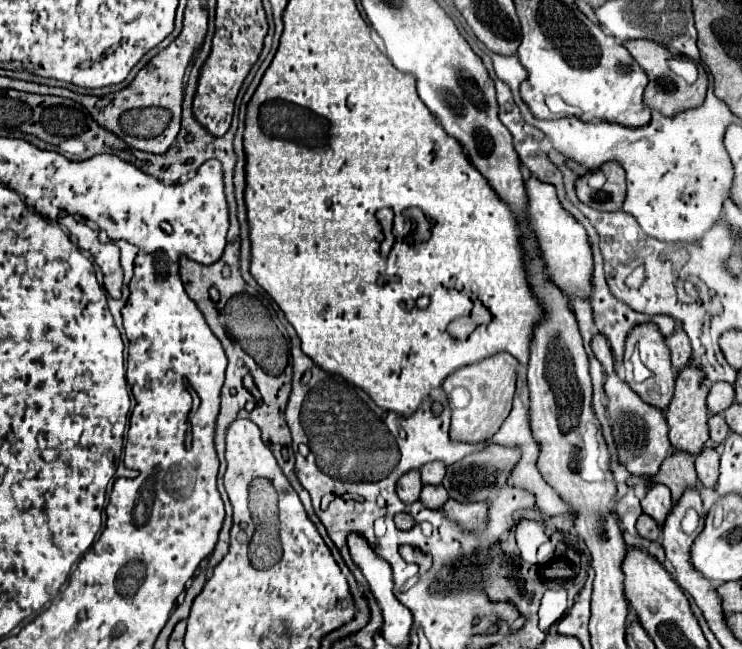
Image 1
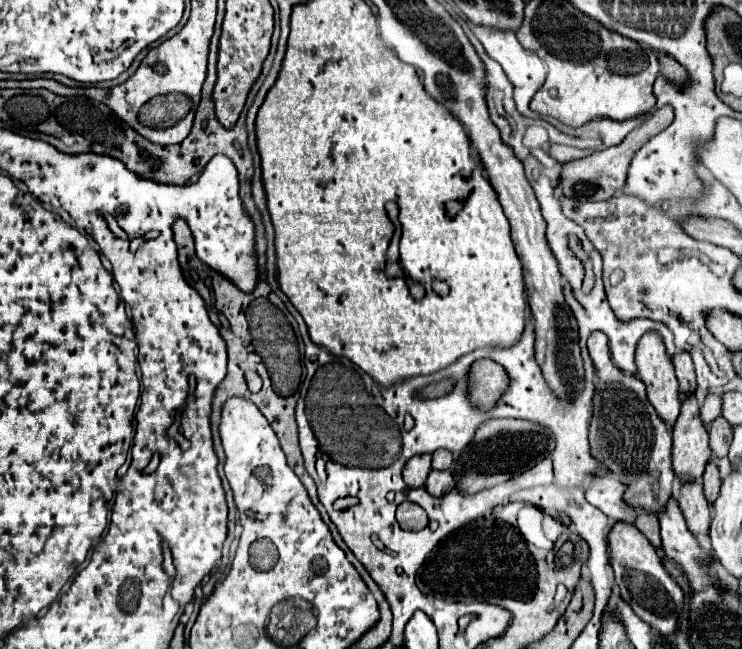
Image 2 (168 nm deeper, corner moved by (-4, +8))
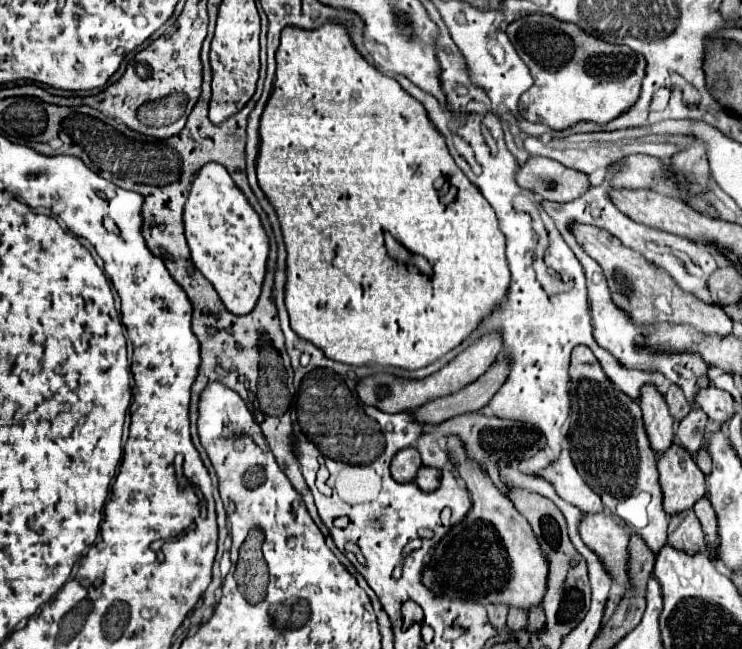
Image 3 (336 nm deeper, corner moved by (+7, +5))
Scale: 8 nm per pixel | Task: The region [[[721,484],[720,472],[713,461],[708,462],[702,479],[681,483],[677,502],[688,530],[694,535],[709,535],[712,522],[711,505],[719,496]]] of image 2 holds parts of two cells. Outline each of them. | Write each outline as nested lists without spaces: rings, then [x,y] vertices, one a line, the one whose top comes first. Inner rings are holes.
[[[713,461],[708,462],[705,468],[705,473],[703,473],[702,476],[702,486],[705,499],[709,505],[716,502],[720,493],[721,484],[722,478],[717,466],[713,463]]]
[[[702,479],[681,483],[679,509],[683,513],[688,530],[695,534],[710,532],[712,522],[712,507],[705,499]]]

